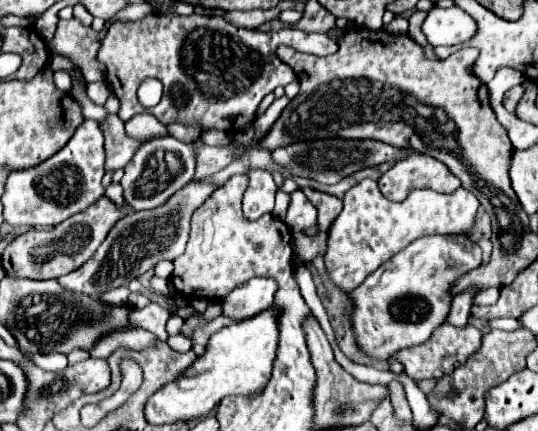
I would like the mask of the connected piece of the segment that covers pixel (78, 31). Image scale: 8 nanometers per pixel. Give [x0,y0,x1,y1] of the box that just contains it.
[49,18,111,83]

